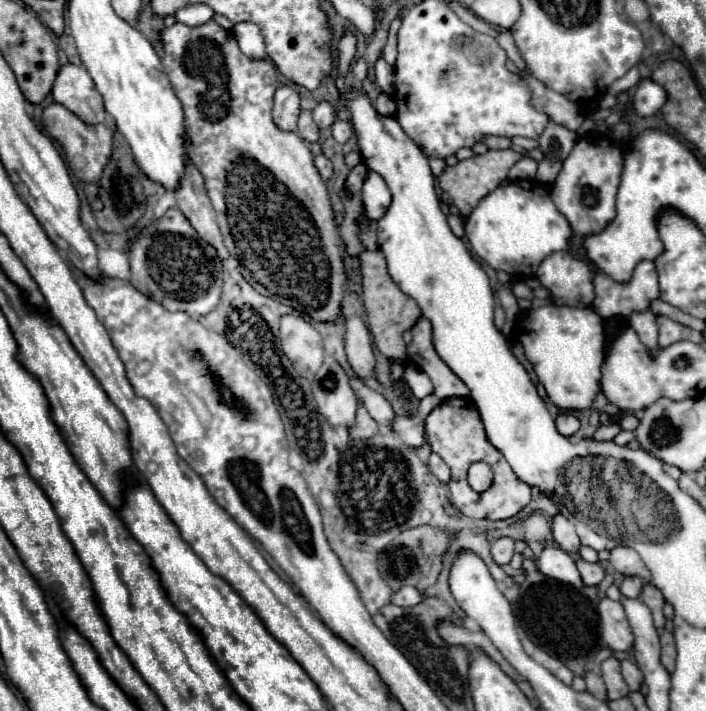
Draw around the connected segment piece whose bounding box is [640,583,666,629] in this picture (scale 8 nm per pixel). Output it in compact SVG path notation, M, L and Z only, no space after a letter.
M646 583L646 585L642 587L640 599L650 607L652 617L654 617L654 625L656 625L658 629L662 629L664 623L666 623L666 619L664 619L664 615L662 615L662 607L664 607L664 597L662 597L662 593L660 593L654 585Z

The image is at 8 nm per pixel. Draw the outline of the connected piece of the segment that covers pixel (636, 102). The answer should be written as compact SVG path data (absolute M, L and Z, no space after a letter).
M644 79L632 97L634 113L640 117L656 115L664 103L666 103L666 89L654 83L652 79Z

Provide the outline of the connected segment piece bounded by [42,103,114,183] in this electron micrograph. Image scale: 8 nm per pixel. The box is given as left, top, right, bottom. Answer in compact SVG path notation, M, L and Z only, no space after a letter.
M52 103L44 109L42 125L44 125L48 137L52 137L56 143L60 143L74 177L84 183L98 183L102 177L102 171L112 155L114 131L108 129L108 125L104 125L104 123L88 125L88 123L80 121L72 111L68 111L64 105L58 105L58 103Z

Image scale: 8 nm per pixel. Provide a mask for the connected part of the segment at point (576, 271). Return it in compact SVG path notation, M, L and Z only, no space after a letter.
M558 251L548 255L540 263L536 277L540 279L542 287L552 291L556 305L568 307L592 305L594 299L592 271L584 261L574 259L570 253Z

